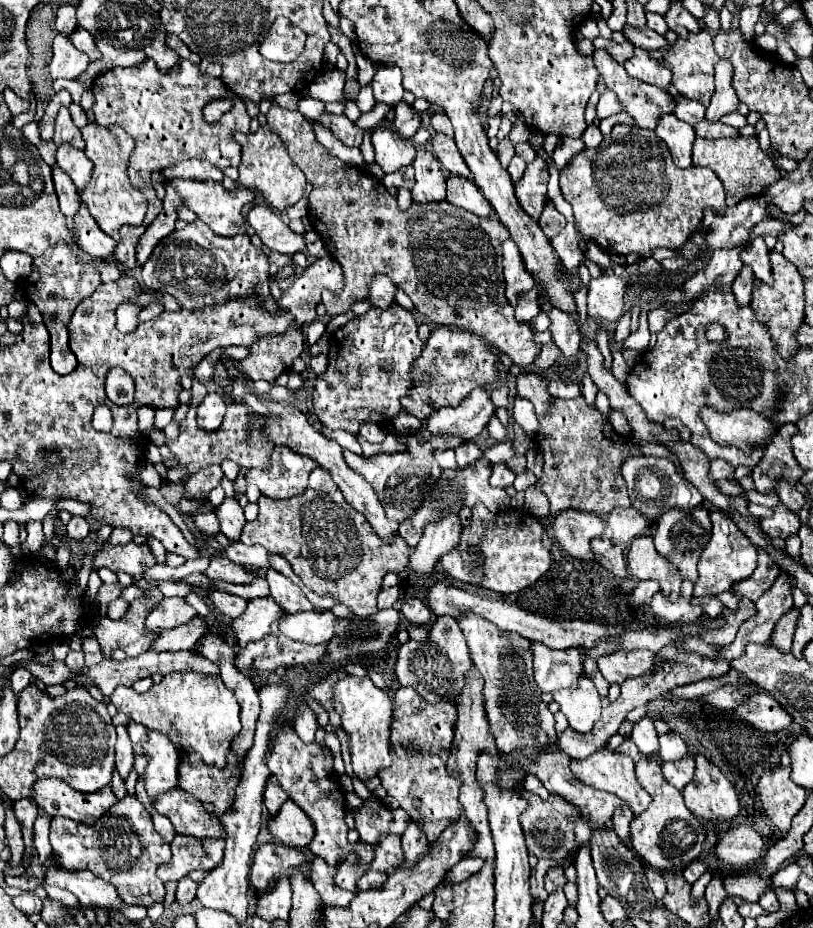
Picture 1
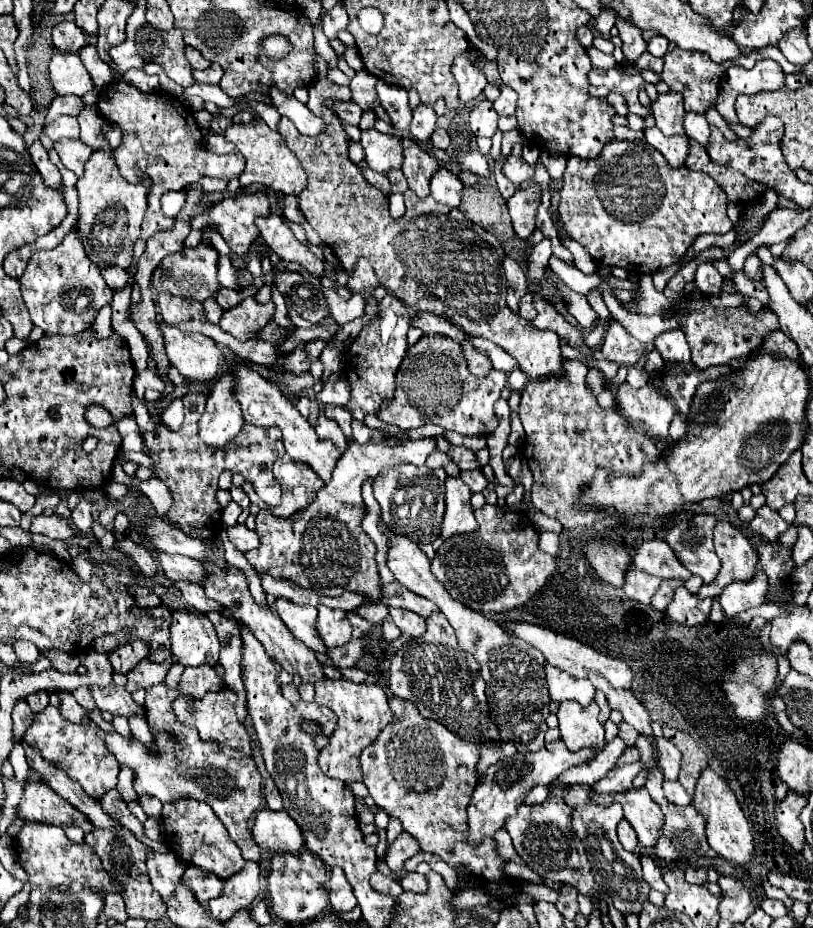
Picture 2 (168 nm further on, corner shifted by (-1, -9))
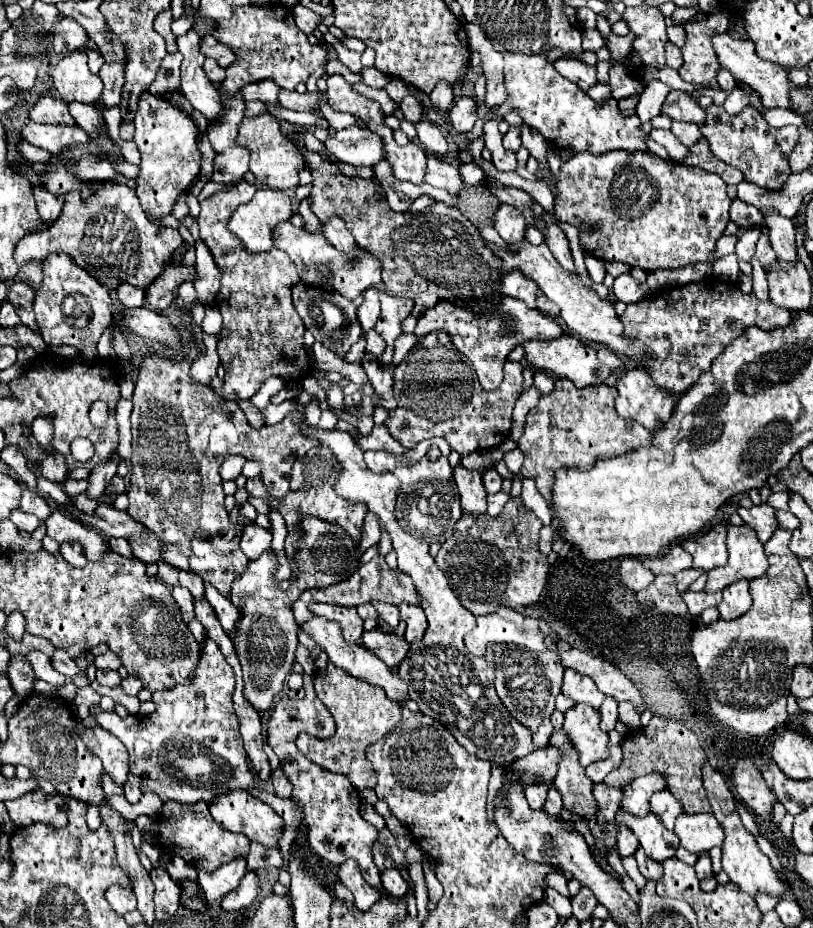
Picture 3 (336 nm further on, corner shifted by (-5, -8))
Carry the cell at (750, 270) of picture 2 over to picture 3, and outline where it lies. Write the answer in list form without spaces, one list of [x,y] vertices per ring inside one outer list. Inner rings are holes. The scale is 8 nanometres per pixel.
[[[762,235],[762,237],[758,239],[758,243],[756,243],[756,257],[758,257],[758,261],[760,261],[760,265],[762,265],[764,269],[766,269],[768,265],[772,265],[774,259],[776,259],[776,255],[772,253],[772,247],[770,247],[770,241],[768,241],[766,235]]]

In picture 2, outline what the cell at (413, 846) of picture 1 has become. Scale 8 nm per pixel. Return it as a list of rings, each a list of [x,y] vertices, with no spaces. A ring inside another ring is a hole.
[[[408,874],[406,878],[400,880],[402,888],[404,890],[410,890],[410,892],[418,892],[418,894],[424,894],[428,890],[428,882],[426,882],[426,876],[420,876],[420,874]]]

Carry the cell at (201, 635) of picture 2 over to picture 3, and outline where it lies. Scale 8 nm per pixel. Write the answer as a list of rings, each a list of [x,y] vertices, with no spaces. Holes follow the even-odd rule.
[[[174,587],[174,589],[172,589],[172,597],[176,599],[176,603],[178,603],[178,607],[180,607],[182,619],[184,619],[186,623],[190,623],[190,621],[196,617],[196,615],[194,615],[194,597],[190,595],[190,591],[184,589],[184,587]]]

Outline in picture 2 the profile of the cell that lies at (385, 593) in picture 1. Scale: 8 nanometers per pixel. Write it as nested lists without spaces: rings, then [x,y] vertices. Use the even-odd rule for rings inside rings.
[[[372,604],[372,606],[360,606],[354,610],[354,614],[358,614],[360,618],[372,622],[372,624],[380,624],[382,620],[388,618],[388,606],[380,606],[380,604]]]

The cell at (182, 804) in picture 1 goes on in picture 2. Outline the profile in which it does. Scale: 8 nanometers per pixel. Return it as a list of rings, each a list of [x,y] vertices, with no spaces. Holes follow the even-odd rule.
[[[196,800],[168,802],[162,808],[160,820],[166,844],[186,864],[200,866],[208,872],[214,872],[220,878],[228,878],[244,868],[246,860],[242,858],[240,848],[236,846],[236,842],[232,842],[232,838],[228,838],[228,830],[224,830],[224,824],[216,818],[216,814],[212,814],[212,808],[206,802]]]

